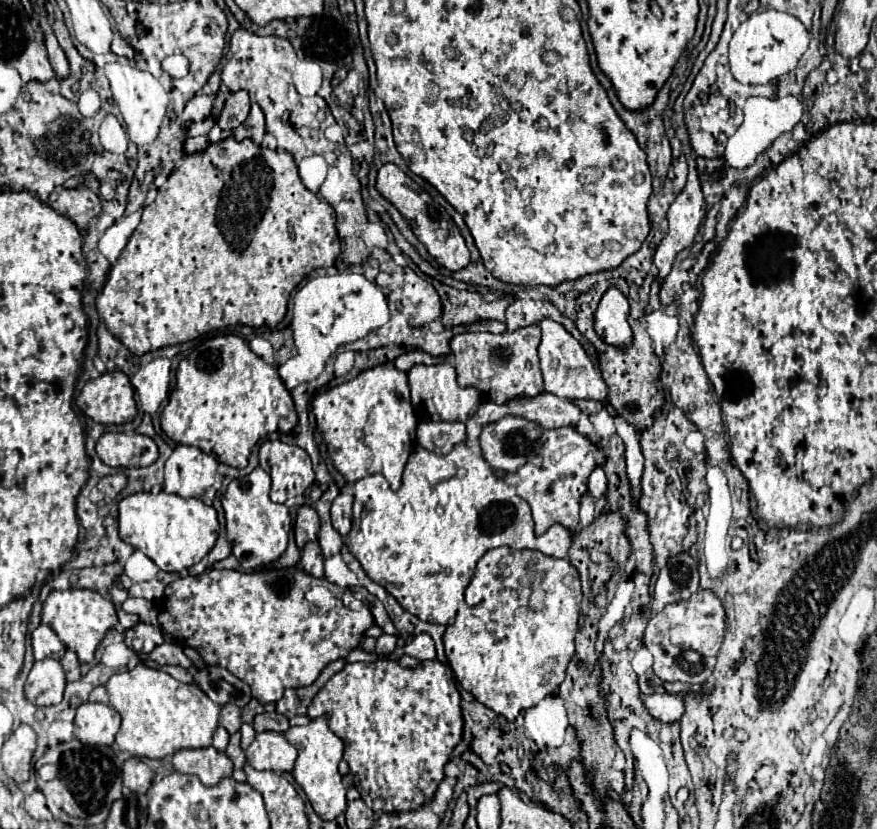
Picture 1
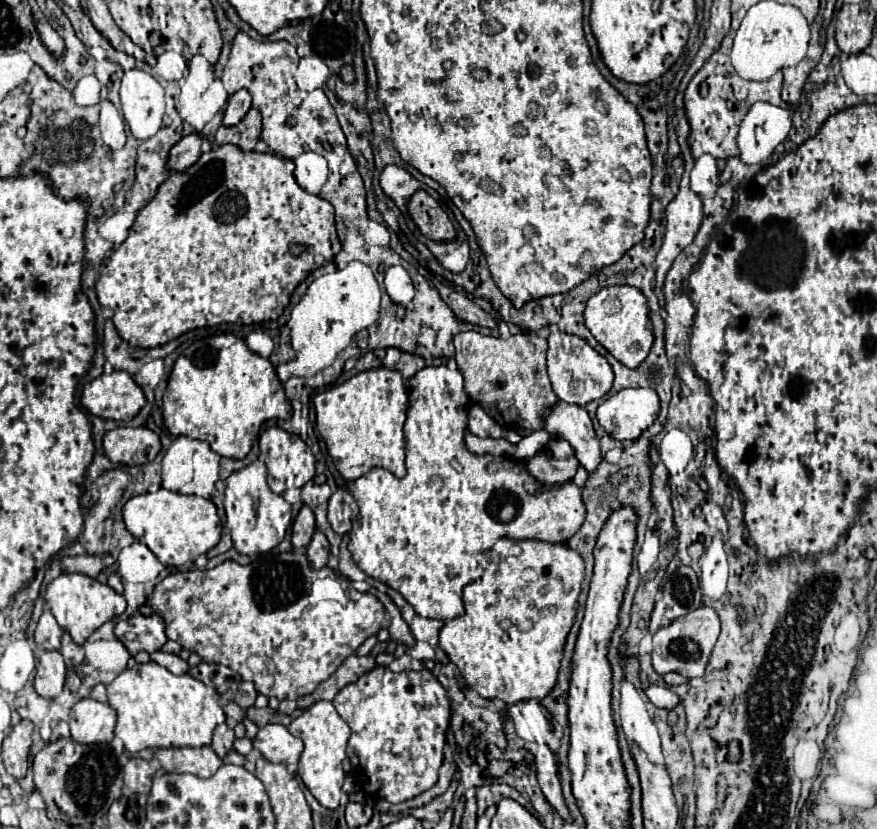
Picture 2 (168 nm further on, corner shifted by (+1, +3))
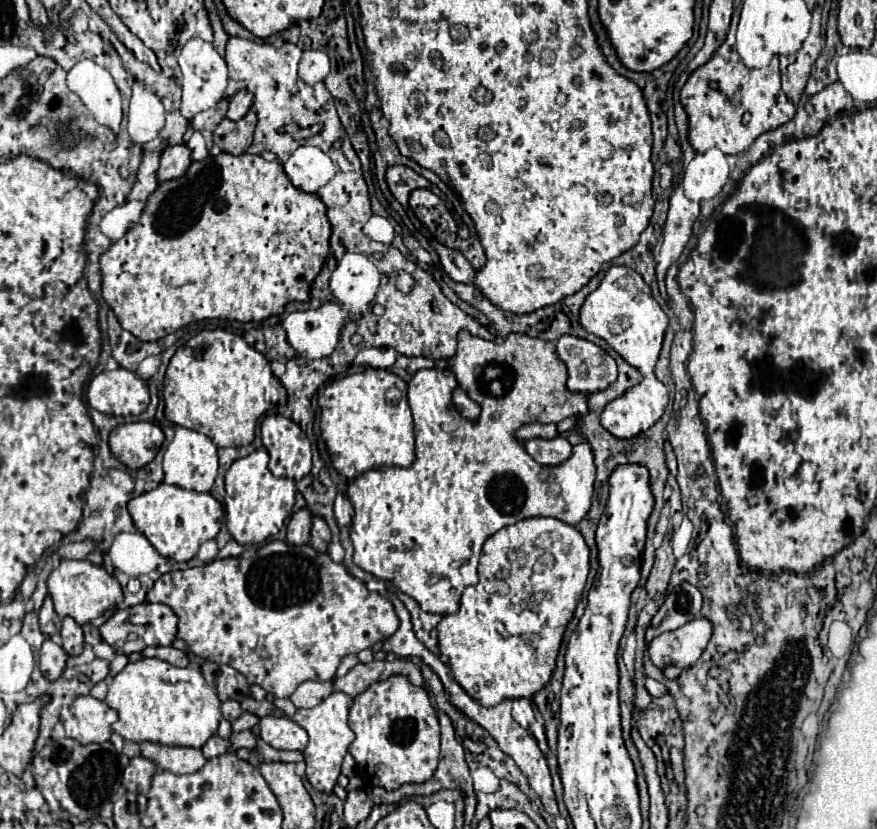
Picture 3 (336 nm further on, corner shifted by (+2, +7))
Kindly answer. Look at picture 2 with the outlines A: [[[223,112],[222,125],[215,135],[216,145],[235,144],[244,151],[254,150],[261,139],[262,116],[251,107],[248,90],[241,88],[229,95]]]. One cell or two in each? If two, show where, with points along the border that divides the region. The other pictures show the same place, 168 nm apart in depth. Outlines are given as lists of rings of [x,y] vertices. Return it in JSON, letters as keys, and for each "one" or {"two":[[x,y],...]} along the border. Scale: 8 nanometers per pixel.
{"A":{"two":[[251,107],[237,123],[228,126],[222,125]]}}

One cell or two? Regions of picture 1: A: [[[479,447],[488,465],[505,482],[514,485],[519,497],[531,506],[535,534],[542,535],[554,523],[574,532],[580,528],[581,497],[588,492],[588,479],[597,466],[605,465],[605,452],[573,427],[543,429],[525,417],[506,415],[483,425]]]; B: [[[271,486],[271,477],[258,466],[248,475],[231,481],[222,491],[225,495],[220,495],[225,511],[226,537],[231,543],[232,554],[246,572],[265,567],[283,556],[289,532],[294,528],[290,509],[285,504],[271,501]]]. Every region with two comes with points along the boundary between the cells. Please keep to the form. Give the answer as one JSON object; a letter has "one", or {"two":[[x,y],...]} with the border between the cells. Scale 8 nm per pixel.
{"A":"one","B":"one"}

